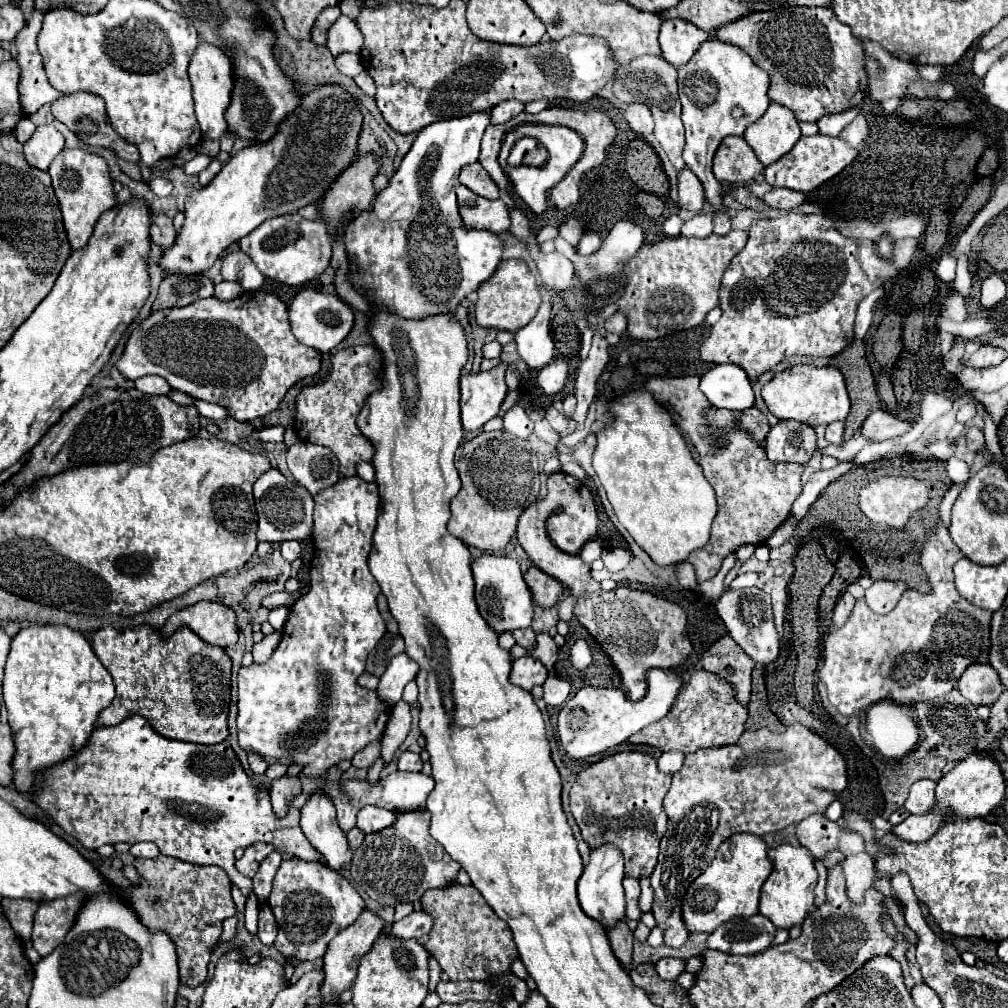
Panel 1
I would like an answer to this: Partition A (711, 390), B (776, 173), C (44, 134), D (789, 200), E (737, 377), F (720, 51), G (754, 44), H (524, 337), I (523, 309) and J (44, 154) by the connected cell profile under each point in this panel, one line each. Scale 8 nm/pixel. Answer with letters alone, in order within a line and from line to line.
A E
B
C J
D
F
G
H
I

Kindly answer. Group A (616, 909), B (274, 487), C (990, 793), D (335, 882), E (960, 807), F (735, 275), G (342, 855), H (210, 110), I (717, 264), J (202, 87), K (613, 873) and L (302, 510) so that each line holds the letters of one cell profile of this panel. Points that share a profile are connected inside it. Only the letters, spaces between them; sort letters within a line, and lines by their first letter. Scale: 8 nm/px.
A K
B L
C E
D
F
G
H J
I

